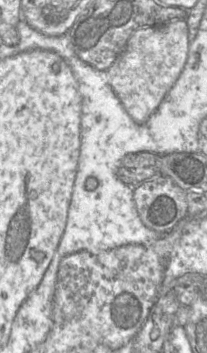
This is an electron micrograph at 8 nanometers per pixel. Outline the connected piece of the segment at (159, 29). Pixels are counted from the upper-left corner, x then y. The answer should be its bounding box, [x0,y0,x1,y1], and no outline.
[107,19,188,122]

